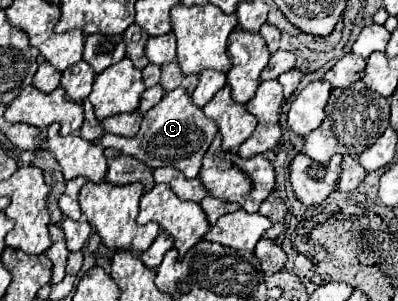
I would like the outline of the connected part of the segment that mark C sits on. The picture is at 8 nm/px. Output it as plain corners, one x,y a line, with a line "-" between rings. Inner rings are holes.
175,88
163,96
157,108
151,108
147,110
147,114
143,114
141,130
133,138
103,134
99,140
93,140
93,144
101,148
115,148
127,156
145,162
149,168
173,166
181,170
187,178
197,178
201,168
201,158
207,152
215,134
217,134
217,126
205,118
203,110
193,104
191,96
183,88

